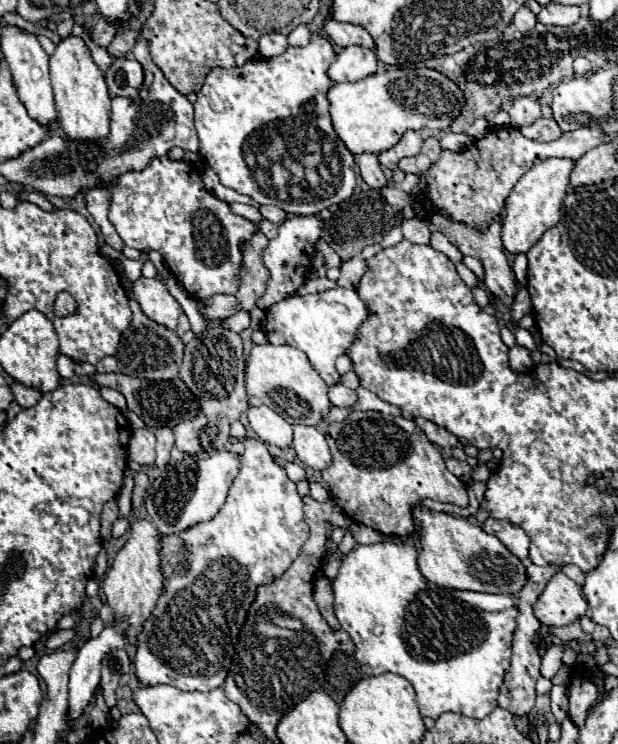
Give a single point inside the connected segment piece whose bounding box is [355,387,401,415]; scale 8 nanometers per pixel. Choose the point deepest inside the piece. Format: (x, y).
(367, 400)

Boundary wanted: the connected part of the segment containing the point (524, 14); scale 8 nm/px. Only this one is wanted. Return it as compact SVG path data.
M523 5L517 13L515 13L515 21L513 21L513 27L519 29L521 33L527 33L535 27L537 23L537 17L531 13L531 9L527 5Z

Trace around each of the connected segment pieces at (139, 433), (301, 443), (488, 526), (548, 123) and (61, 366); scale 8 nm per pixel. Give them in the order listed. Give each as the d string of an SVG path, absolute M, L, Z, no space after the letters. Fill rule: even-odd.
M137 429L129 437L127 457L139 465L153 465L155 461L155 435L147 429Z
M295 425L293 427L293 449L301 463L321 471L331 465L331 453L325 437L321 431L309 425Z
M489 517L483 523L483 531L495 535L521 561L527 559L527 555L529 555L529 535L519 525L513 525L509 521L499 521L499 519L491 519Z
M537 119L533 125L529 125L527 129L521 129L521 133L533 141L541 141L541 143L547 143L547 141L555 141L561 137L561 129L559 125L555 125L553 119Z
M59 355L59 357L57 357L57 371L59 371L59 375L61 375L63 379L71 379L71 377L75 375L73 369L75 369L75 363L73 363L67 355Z

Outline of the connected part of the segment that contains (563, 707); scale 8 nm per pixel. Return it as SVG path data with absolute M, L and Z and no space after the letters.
M554 685L550 691L551 711L559 725L568 717L567 688Z

